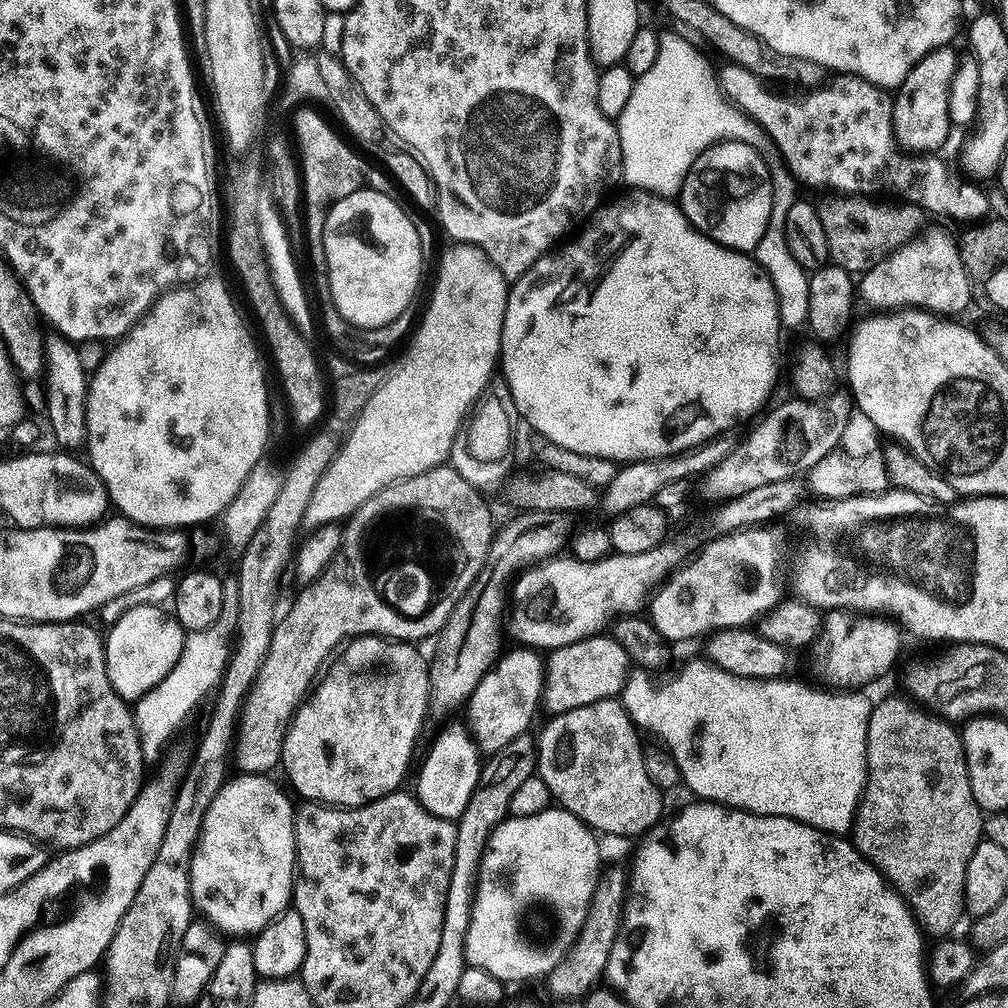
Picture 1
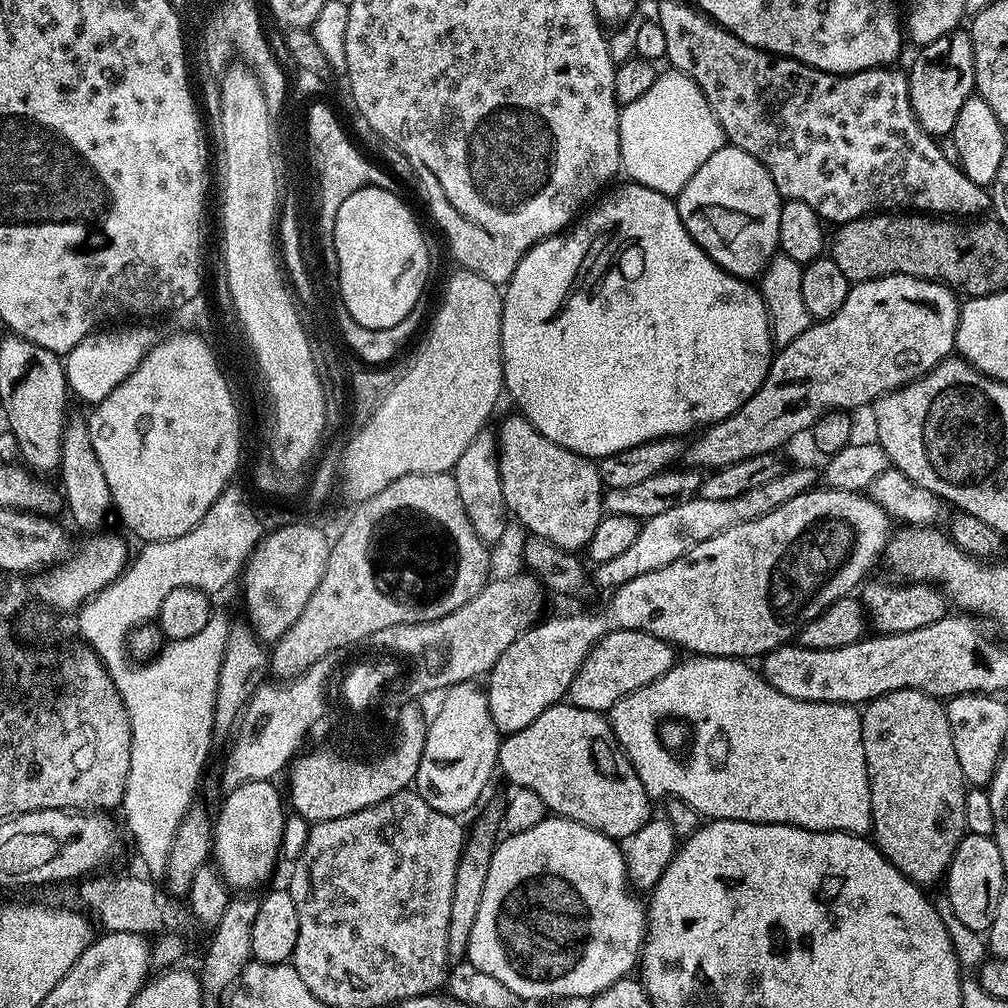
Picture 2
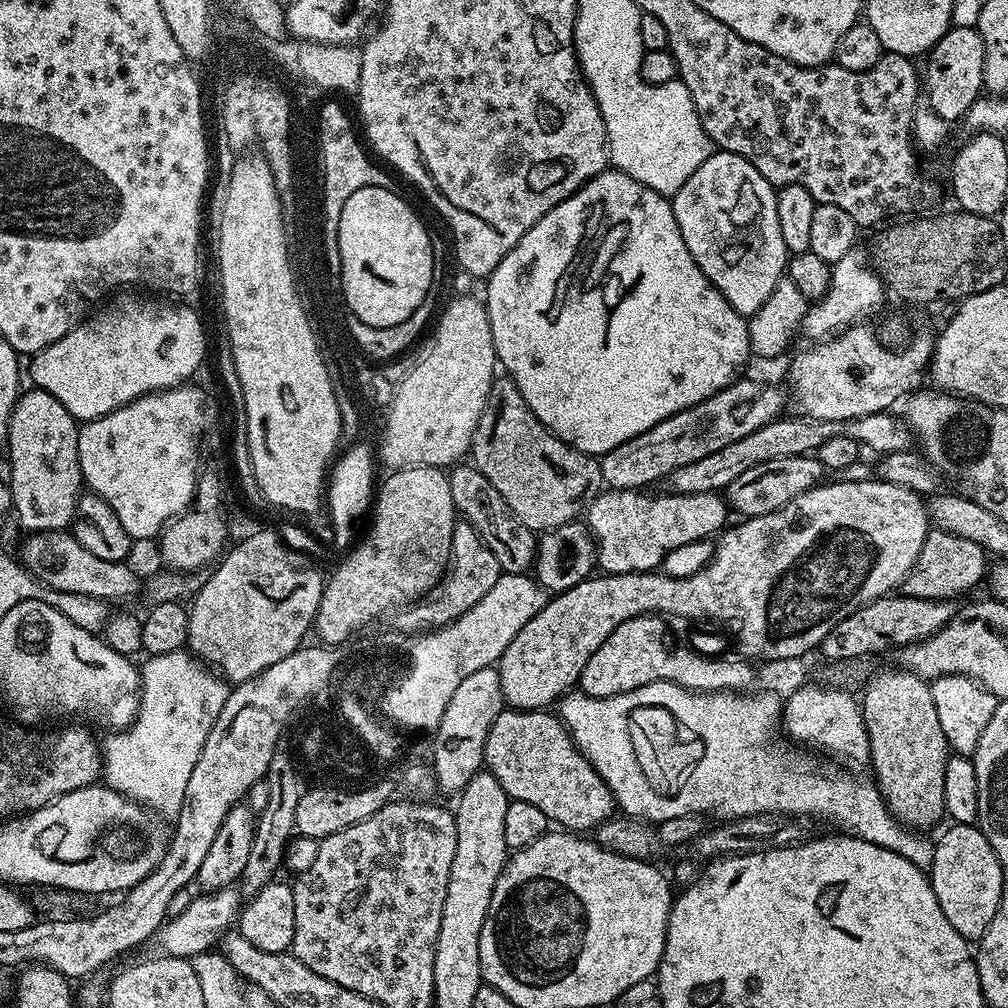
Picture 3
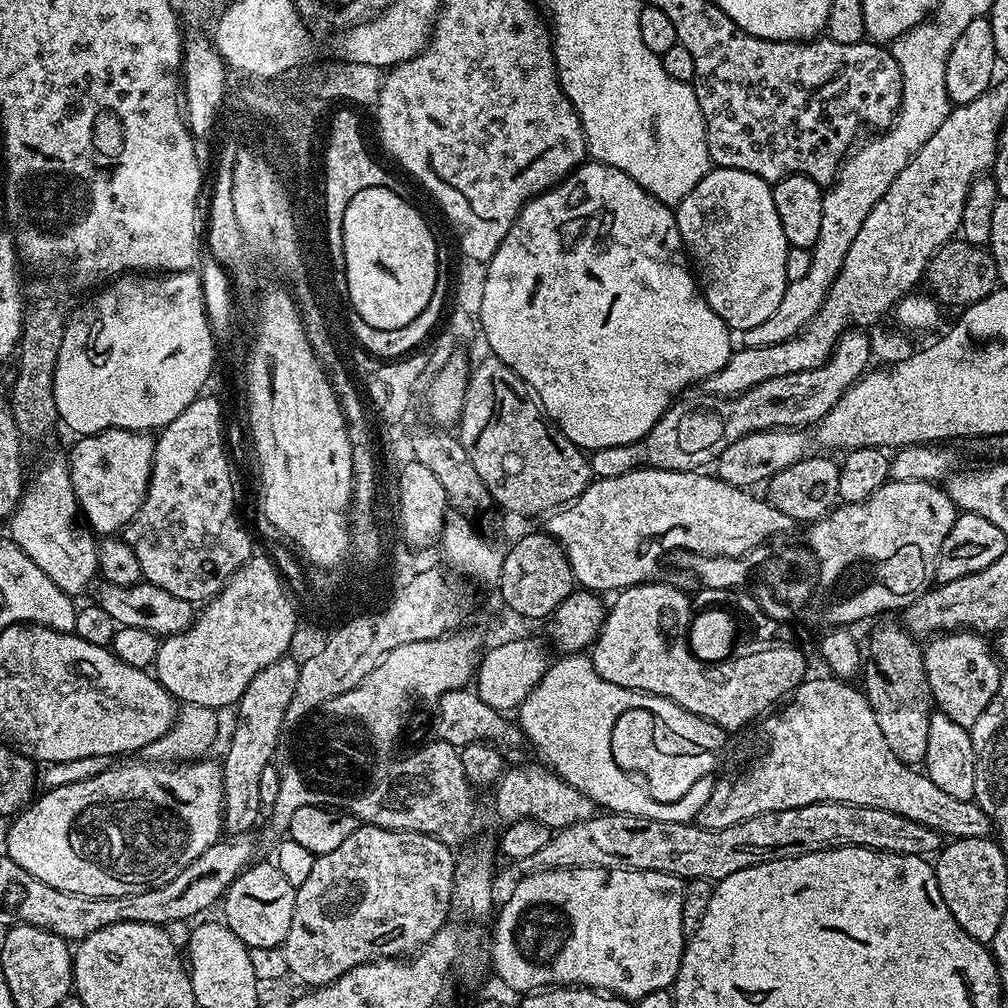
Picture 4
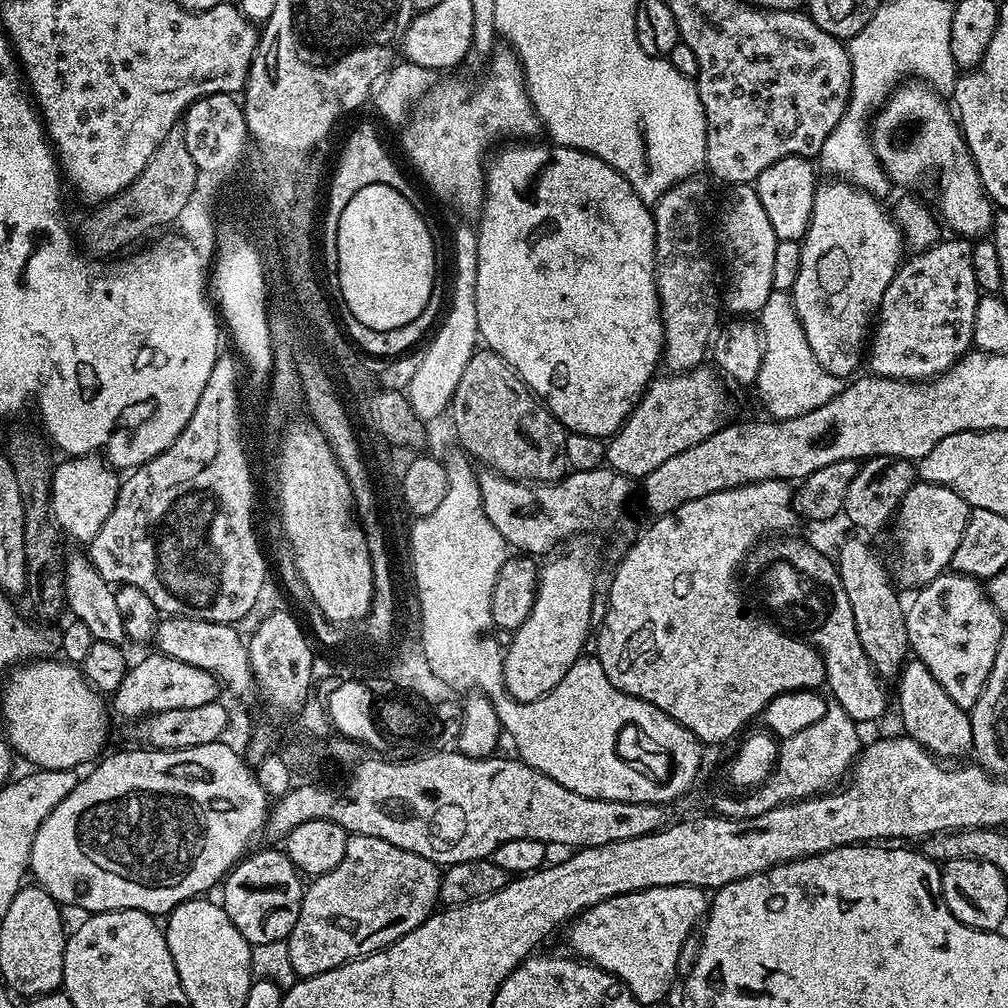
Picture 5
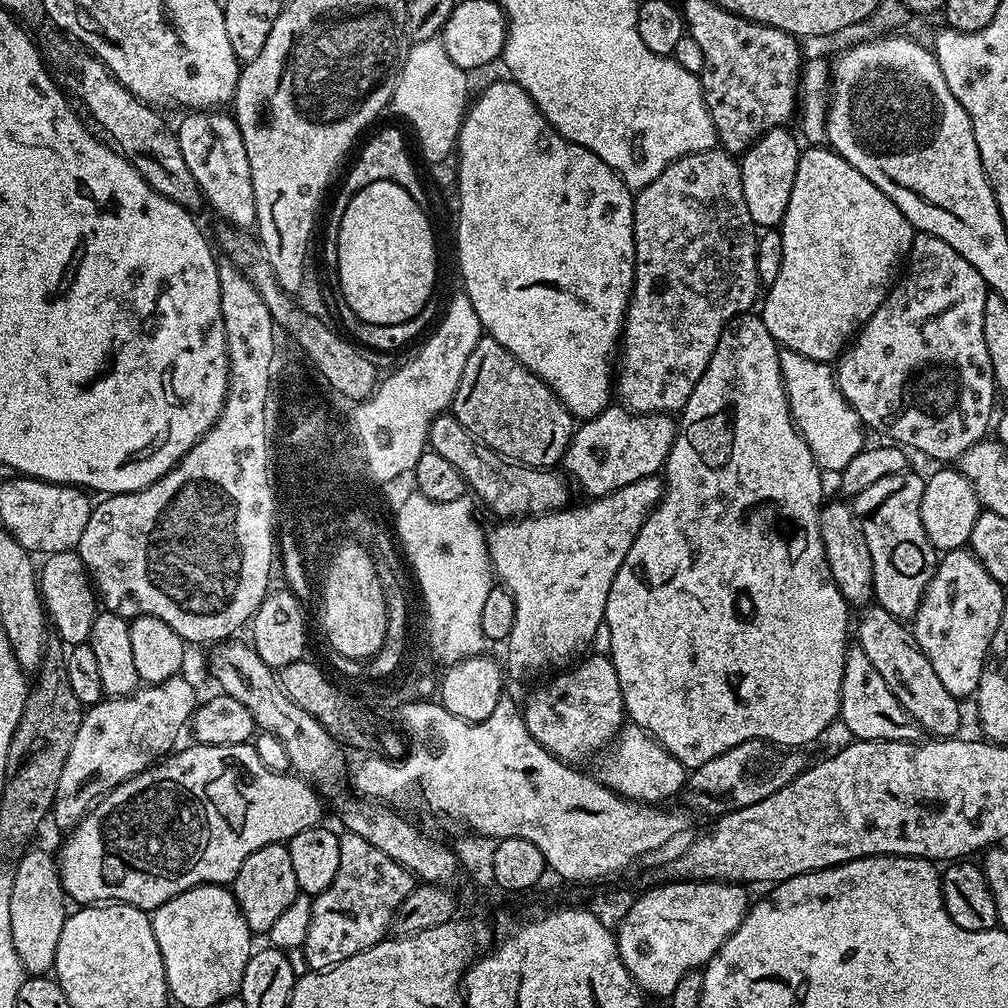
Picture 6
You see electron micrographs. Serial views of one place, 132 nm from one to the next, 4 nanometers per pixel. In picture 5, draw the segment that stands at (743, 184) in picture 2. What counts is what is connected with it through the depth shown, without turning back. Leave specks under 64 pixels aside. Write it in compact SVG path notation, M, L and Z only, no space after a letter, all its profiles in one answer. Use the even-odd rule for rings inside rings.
M736 186L736 187L733 187L731 189L731 192L732 192L732 201L729 202L728 209L726 209L725 212L722 213L721 216L720 216L720 228L721 228L722 231L724 231L725 242L728 243L728 288L727 288L727 284L726 284L726 291L723 293L723 296L722 296L722 304L723 304L723 307L725 309L727 309L727 311L728 311L728 308L729 308L730 311L732 311L731 315L733 317L736 317L736 318L752 318L752 317L755 317L757 314L760 313L760 311L762 310L762 306L766 306L766 298L770 298L770 294L773 292L772 283L774 282L774 250L776 249L777 238L776 238L776 235L774 234L774 226L770 226L770 218L766 218L766 210L762 210L762 202L758 202L758 194L756 193L755 187L752 187L752 186Z

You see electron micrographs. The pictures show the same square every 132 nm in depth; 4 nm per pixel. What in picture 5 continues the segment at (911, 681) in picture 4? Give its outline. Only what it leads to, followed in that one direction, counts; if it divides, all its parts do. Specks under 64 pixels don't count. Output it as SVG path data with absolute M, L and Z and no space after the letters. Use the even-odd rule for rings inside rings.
M856 536L841 542L840 549L834 552L834 559L837 568L840 569L846 598L850 598L850 610L854 610L858 642L862 642L862 650L866 650L873 672L881 678L896 678L910 656L904 617L906 608L903 603L900 605L900 596L892 589L893 581L890 579L889 569L888 572L884 569L879 554L866 541L859 540L864 538Z

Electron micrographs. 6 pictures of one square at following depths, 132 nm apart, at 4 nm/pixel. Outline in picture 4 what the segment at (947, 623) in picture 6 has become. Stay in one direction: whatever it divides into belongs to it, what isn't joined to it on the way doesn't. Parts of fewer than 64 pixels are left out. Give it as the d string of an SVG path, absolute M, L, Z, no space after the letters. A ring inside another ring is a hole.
M945 632L931 637L922 648L935 707L951 721L969 730L978 718L982 718L982 710L990 706L994 694L998 694L1002 675L1001 665L989 641L987 644L984 640L987 639L978 632Z

